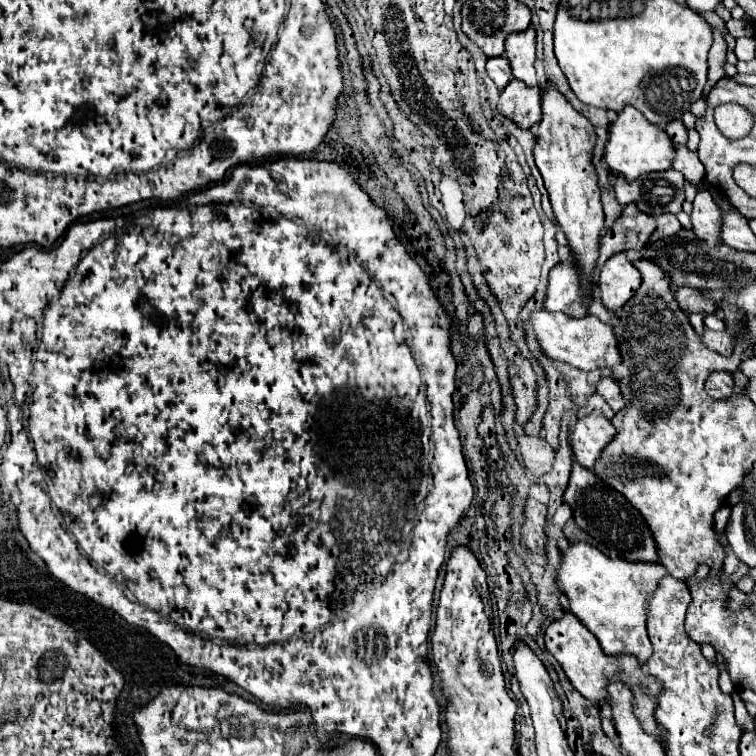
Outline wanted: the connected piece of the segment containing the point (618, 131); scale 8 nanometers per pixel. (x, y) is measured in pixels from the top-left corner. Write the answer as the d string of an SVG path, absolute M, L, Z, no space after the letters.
M626 106L608 130L608 142L604 148L604 160L612 172L618 172L626 180L636 180L642 174L668 170L674 160L674 146L666 132L650 124L634 106Z

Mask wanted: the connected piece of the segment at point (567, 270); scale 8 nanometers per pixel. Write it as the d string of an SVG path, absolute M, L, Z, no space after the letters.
M572 258L560 262L550 270L548 288L544 296L544 308L552 312L564 312L572 318L582 318L588 314L590 302L580 296L580 276L572 266Z

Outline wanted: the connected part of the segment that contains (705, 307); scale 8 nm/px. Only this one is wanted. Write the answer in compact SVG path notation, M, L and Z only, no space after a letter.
M678 288L678 304L688 314L692 314L692 312L712 314L714 312L714 304L704 300L700 296L700 290L694 290L694 288Z

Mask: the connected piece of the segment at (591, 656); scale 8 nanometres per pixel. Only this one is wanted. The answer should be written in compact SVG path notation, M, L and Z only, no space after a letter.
M566 612L562 618L554 620L544 634L544 644L546 650L556 658L556 662L562 666L564 674L568 676L568 680L572 682L572 686L586 696L592 704L604 702L606 700L606 686L614 680L622 680L630 686L630 690L634 692L634 706L636 706L636 716L638 720L644 724L644 730L662 738L662 730L654 720L654 708L656 708L656 696L660 694L660 684L658 680L652 680L652 676L642 670L638 666L638 662L632 656L606 656L600 648L600 642L596 640L596 636L592 632L588 632L588 628L584 628L584 624L580 620L576 620L576 616L572 616L570 612Z

